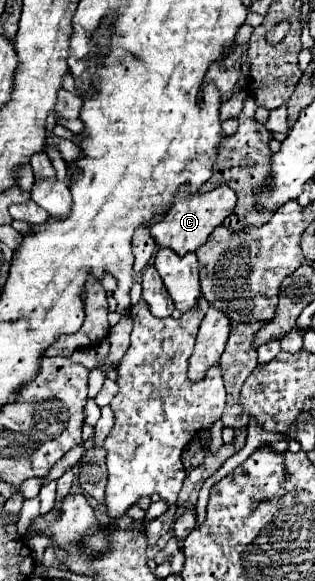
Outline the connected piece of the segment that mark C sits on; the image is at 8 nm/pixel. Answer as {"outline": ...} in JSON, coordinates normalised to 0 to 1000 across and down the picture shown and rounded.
{"outline":[[[578,322],[571,336],[559,336],[540,363],[521,370],[521,377],[508,377],[502,384],[489,384],[476,391],[476,408],[489,411],[489,418],[502,422],[502,429],[533,425],[546,429],[559,439],[590,439],[590,435],[616,435],[629,425],[641,425],[667,401],[711,384],[717,373],[730,373],[730,367],[749,356],[749,332],[730,322],[686,322],[679,329],[660,332],[622,332],[603,336],[590,329],[590,322]]]}

